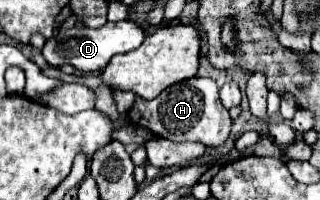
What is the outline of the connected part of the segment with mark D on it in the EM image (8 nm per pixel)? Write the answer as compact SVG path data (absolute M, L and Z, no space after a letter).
M134 21L106 23L104 27L98 27L98 29L74 25L66 31L58 31L54 37L46 39L42 55L48 61L48 65L52 65L52 67L72 65L74 69L78 69L82 73L100 73L116 53L134 51L136 47L140 47L142 41L144 41L144 31Z

